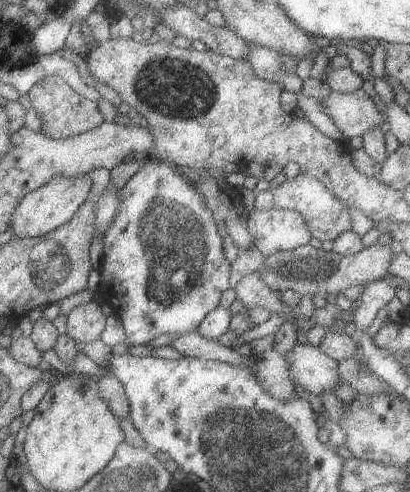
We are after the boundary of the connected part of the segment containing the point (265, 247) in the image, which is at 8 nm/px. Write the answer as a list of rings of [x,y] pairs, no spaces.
[[[276,207],[266,212],[254,209],[249,213],[248,228],[263,256],[309,245],[313,237],[300,212]]]

